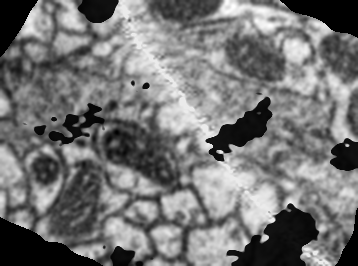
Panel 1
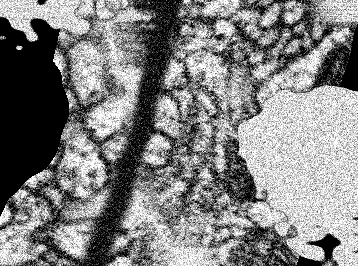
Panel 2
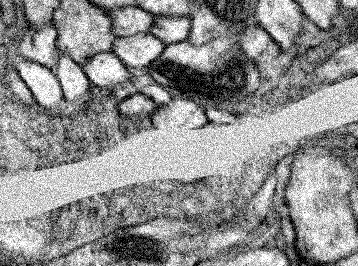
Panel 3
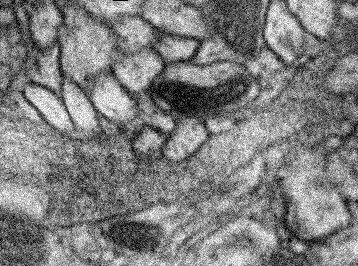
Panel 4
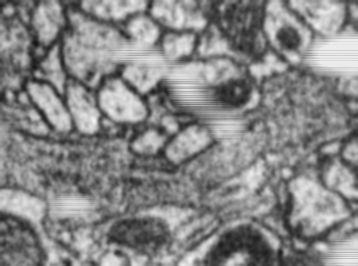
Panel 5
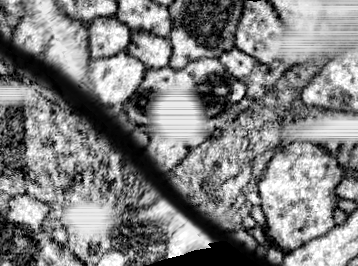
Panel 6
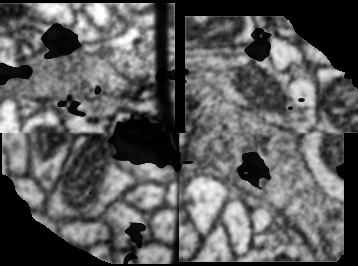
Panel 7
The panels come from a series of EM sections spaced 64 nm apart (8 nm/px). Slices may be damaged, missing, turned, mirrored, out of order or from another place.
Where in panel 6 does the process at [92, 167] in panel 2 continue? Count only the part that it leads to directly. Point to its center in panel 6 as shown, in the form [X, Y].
[86, 3]

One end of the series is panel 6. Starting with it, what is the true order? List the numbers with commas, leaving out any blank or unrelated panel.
6, 3, 4, 5, 1, 7, 2

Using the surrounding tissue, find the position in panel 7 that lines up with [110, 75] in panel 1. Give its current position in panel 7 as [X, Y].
[132, 70]

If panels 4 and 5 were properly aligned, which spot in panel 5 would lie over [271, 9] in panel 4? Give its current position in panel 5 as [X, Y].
[270, 3]

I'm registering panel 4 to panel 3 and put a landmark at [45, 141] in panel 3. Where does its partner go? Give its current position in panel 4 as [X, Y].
[55, 153]

